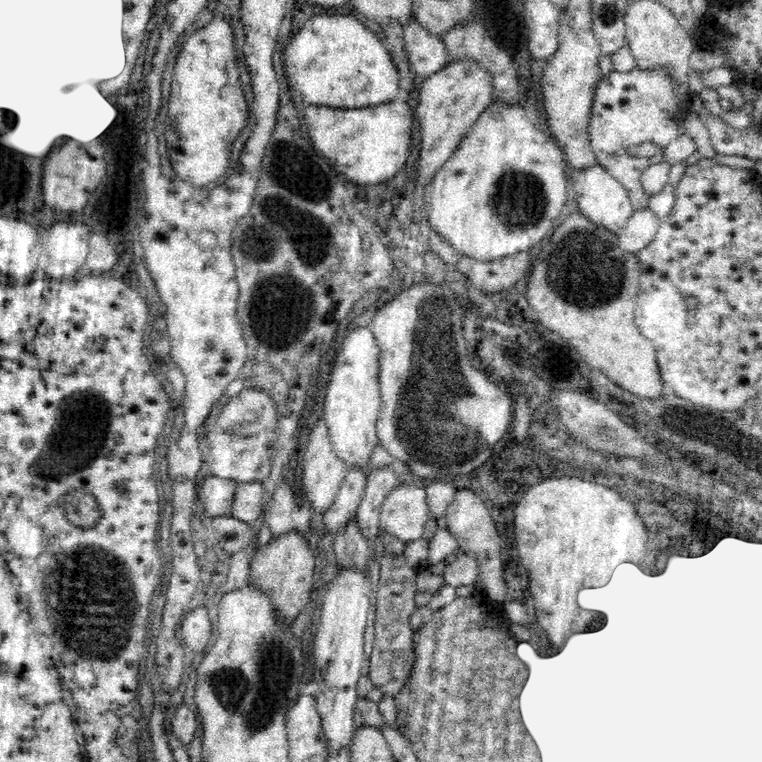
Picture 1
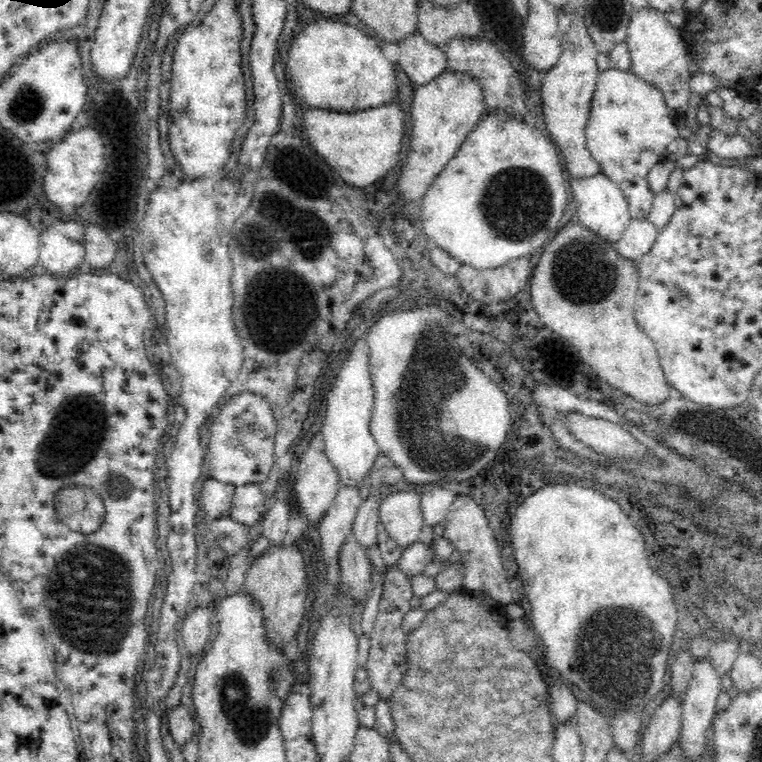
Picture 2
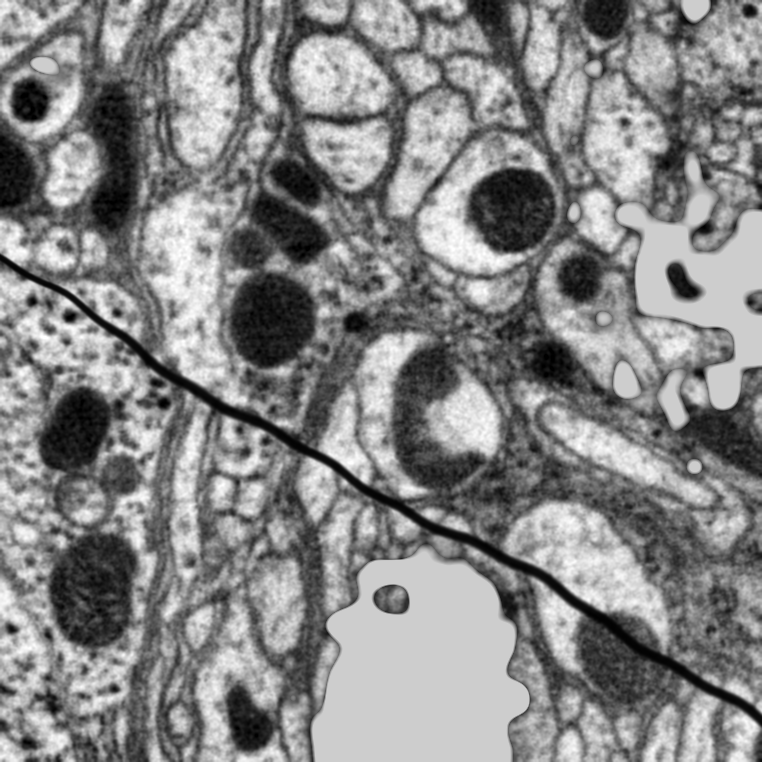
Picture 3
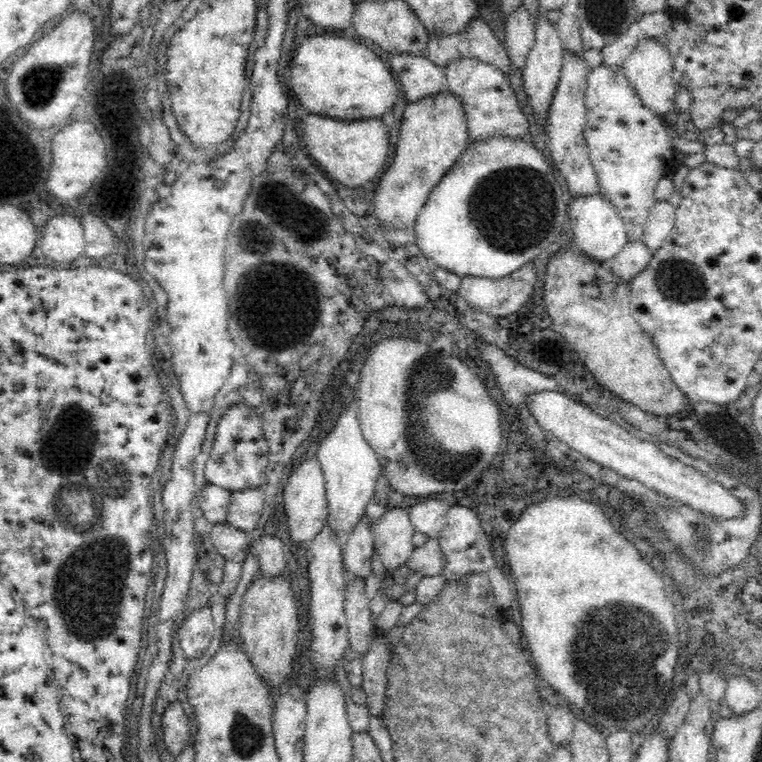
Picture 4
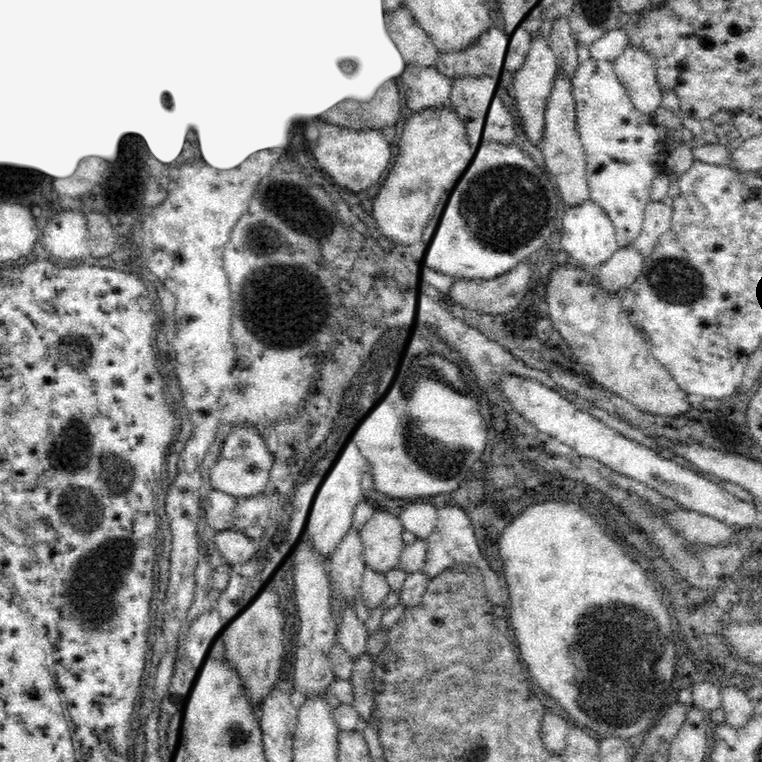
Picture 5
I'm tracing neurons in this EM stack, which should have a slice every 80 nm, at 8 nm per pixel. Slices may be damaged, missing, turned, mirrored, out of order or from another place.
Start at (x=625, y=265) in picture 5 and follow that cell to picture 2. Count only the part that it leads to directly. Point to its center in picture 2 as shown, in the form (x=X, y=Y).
(x=640, y=234)

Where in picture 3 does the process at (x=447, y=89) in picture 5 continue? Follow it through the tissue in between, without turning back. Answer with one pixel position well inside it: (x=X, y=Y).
(x=417, y=72)

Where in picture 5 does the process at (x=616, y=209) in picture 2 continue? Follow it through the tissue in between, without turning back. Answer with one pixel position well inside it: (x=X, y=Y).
(x=588, y=235)

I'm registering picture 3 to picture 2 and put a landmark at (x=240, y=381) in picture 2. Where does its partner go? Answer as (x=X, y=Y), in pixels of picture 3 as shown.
(x=232, y=394)

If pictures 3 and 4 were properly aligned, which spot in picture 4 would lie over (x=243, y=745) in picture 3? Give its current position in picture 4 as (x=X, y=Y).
(x=241, y=749)

